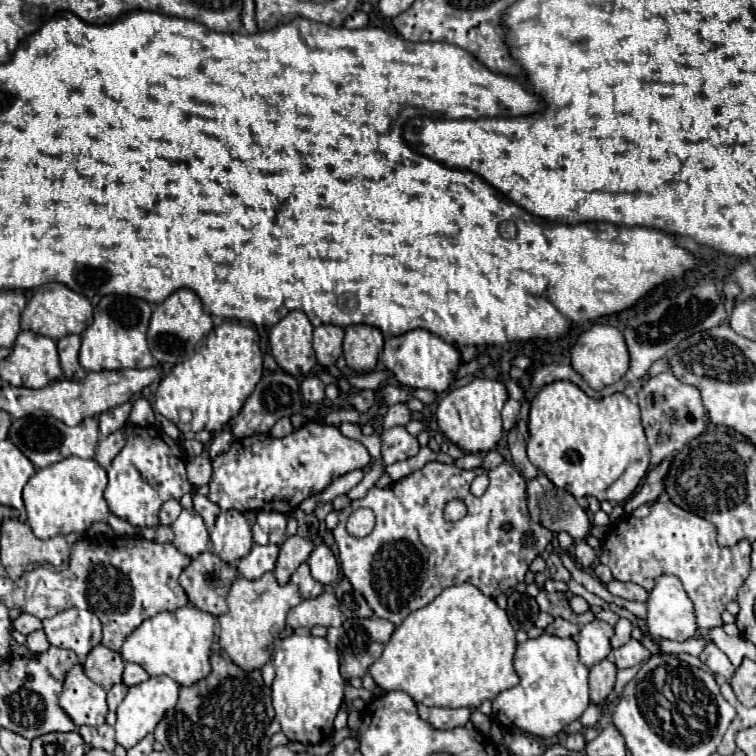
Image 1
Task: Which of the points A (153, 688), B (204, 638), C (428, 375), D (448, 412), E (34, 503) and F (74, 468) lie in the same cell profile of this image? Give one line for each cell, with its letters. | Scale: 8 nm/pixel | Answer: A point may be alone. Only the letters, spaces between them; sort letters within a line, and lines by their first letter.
A
B
C
D
E F

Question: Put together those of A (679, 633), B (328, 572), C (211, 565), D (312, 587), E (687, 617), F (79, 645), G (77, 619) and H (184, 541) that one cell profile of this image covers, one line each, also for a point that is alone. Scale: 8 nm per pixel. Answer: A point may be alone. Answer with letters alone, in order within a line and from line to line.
A E
B
C
D
F G
H

